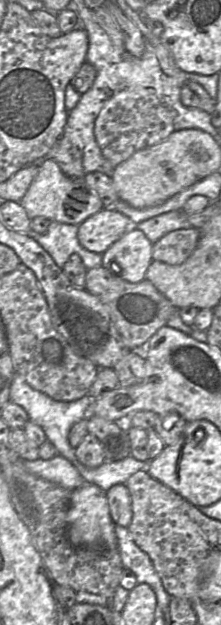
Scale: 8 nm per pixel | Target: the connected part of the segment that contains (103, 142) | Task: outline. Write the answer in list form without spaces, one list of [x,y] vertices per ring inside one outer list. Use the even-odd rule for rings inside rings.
[[[128,87],[110,97],[94,123],[94,137],[102,155],[116,168],[135,152],[164,141],[175,129],[174,112],[168,109],[152,89]]]

